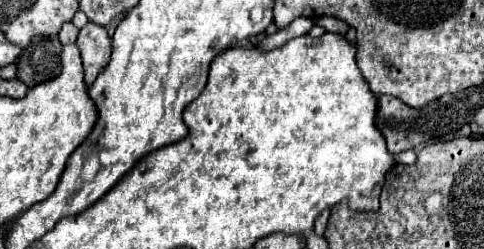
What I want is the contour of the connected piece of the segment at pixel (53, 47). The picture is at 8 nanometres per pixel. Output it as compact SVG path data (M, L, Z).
M58 36L42 38L38 44L30 44L16 62L20 80L34 86L60 74L60 50L62 44Z

